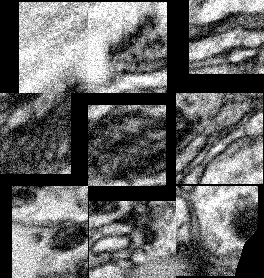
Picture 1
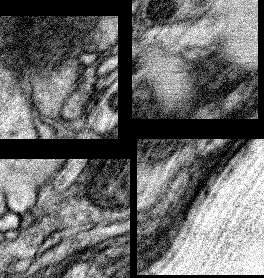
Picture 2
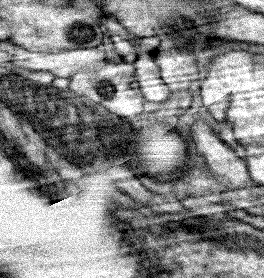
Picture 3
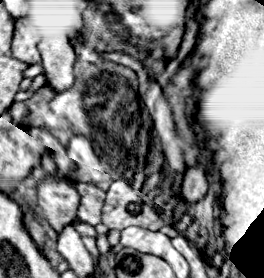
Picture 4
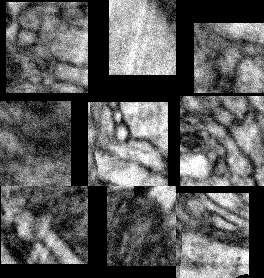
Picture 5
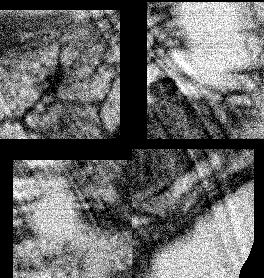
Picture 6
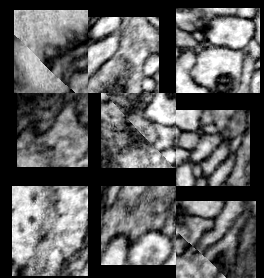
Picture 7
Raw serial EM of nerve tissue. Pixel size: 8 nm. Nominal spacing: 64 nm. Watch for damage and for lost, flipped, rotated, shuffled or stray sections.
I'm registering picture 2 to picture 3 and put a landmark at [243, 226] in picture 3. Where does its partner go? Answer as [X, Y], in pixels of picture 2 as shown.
[48, 253]

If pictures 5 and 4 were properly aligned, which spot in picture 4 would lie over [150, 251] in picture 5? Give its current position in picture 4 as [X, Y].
[109, 107]

